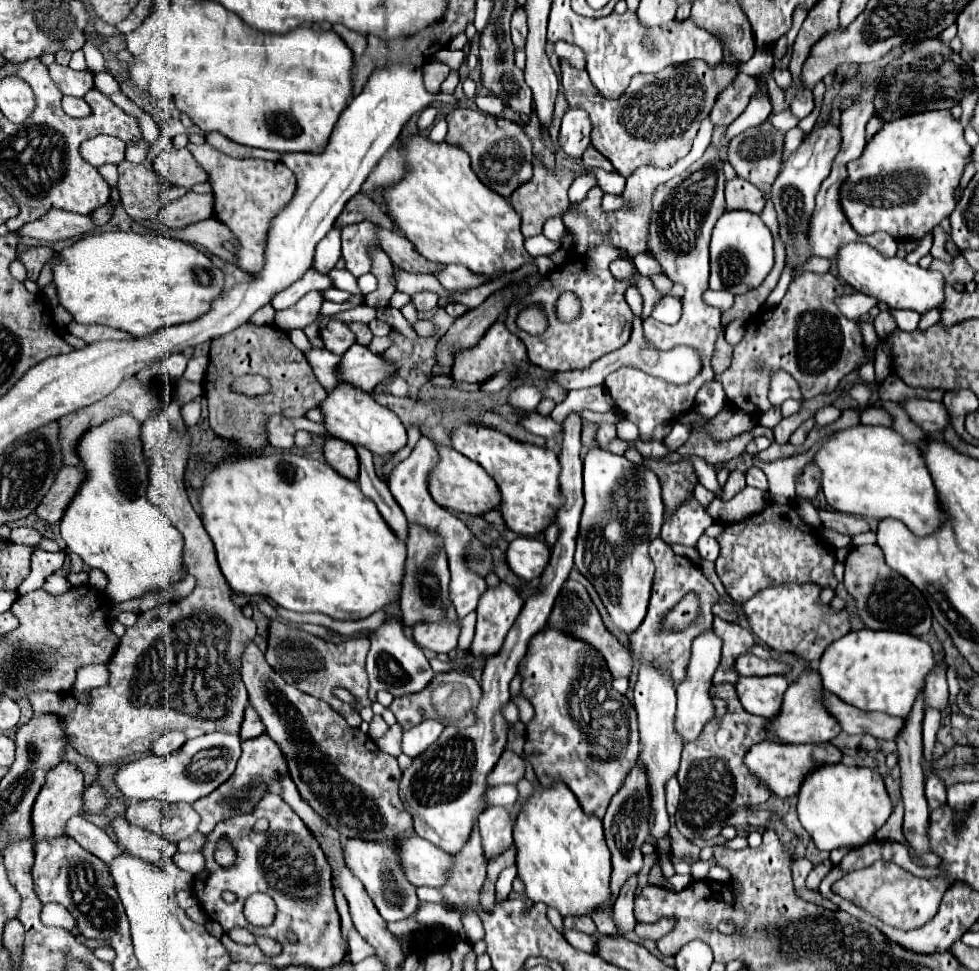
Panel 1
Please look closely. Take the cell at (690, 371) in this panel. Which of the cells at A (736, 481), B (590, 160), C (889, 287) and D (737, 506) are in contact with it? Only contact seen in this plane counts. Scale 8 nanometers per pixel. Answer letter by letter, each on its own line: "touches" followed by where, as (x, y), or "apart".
A: apart
B: apart
C: apart
D: apart

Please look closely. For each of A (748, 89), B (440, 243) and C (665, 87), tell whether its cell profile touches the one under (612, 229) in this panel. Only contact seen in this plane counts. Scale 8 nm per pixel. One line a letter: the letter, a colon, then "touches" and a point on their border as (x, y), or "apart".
A: touches (712, 121)
B: touches (550, 271)
C: touches (678, 159)

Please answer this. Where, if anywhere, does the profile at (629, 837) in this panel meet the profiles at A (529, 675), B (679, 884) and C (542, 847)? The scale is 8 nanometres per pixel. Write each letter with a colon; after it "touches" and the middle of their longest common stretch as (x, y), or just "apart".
A: touches (618, 790)
B: apart
C: touches (610, 860)

